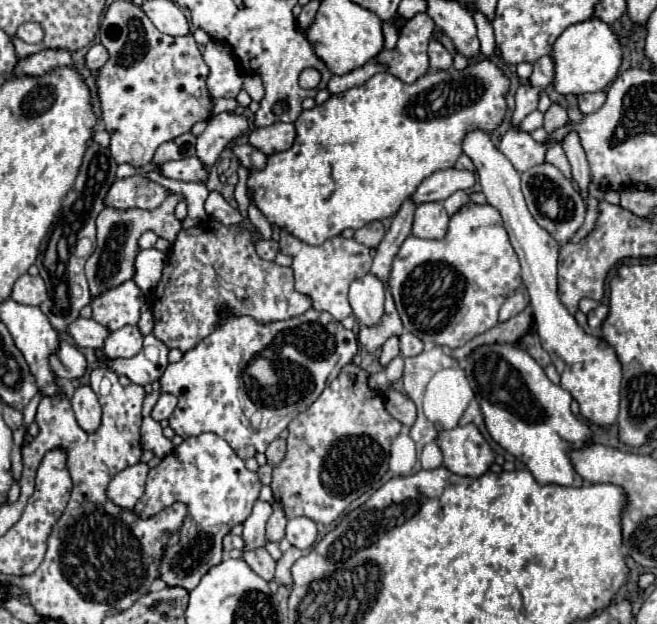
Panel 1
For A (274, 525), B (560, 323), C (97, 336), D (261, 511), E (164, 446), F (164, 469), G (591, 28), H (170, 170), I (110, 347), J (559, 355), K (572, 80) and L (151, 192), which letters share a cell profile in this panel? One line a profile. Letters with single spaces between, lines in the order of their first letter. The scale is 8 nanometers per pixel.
A
B J
C
D
E
F
G K
H
I
L

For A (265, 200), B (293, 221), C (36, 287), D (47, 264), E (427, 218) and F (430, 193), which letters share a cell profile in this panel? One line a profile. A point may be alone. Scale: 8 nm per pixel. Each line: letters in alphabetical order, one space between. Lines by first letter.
A B
C
D
E
F

